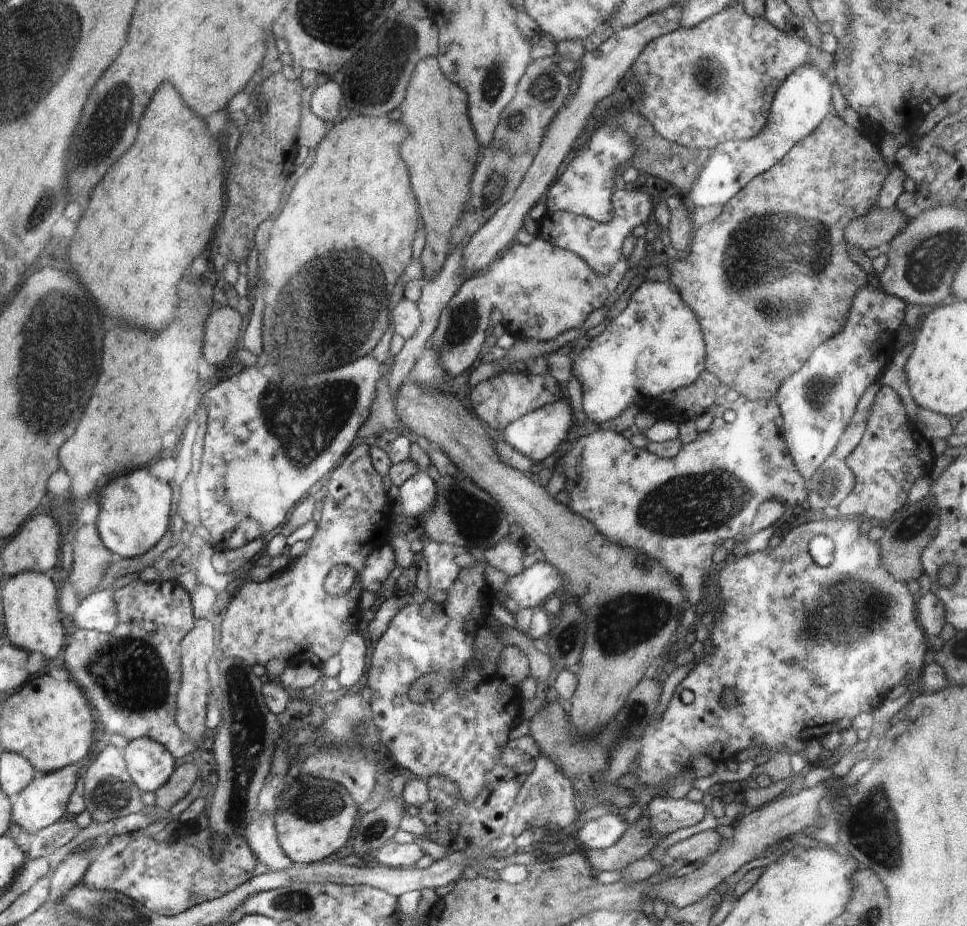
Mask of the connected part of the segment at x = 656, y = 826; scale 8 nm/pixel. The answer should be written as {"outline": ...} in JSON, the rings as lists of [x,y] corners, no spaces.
{"outline":[[[654,798],[648,804],[649,819],[653,830],[658,835],[669,835],[679,828],[690,828],[706,816],[706,807],[698,800],[670,800]]]}

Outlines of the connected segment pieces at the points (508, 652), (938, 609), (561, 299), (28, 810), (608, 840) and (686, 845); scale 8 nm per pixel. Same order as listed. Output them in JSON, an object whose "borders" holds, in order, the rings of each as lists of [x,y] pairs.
{"borders":[[[[506,645],[499,655],[499,666],[496,669],[496,674],[494,680],[499,682],[504,680],[504,682],[509,685],[518,684],[520,681],[527,678],[529,674],[529,662],[526,654],[519,649],[517,646]]],[[[930,590],[920,599],[916,608],[917,622],[926,634],[927,639],[940,635],[940,630],[947,622],[945,619],[945,606],[938,595]]],[[[536,236],[528,246],[516,243],[505,250],[481,273],[464,281],[453,299],[442,309],[430,346],[437,354],[445,374],[454,378],[474,367],[483,342],[492,310],[503,314],[502,324],[511,335],[551,341],[558,336],[567,338],[582,331],[582,325],[592,310],[598,310],[616,290],[628,272],[624,256],[610,272],[599,275],[583,258],[569,250]]],[[[68,766],[66,770],[46,773],[36,780],[32,780],[24,790],[21,790],[14,801],[14,822],[23,828],[27,833],[35,834],[41,828],[51,825],[66,814],[66,804],[69,804],[68,798],[74,792],[76,782],[76,766]]],[[[611,813],[586,822],[576,836],[580,838],[586,850],[604,850],[616,844],[626,832],[627,827],[622,813]]],[[[708,829],[673,844],[668,848],[667,855],[673,859],[682,858],[688,863],[705,860],[721,848],[721,838],[716,829]]]]}

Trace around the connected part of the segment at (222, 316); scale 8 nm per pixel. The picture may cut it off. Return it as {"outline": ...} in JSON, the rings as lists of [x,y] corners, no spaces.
{"outline":[[[222,306],[207,318],[204,335],[204,360],[208,364],[226,363],[232,353],[238,348],[242,338],[243,316],[238,310]]]}

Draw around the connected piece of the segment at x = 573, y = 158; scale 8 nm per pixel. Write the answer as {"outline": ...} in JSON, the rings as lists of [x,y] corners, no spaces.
{"outline":[[[598,126],[583,148],[576,147],[556,180],[547,190],[545,204],[550,212],[568,211],[586,218],[607,223],[613,217],[612,195],[616,190],[614,177],[617,169],[632,156],[635,145],[620,128]]]}

